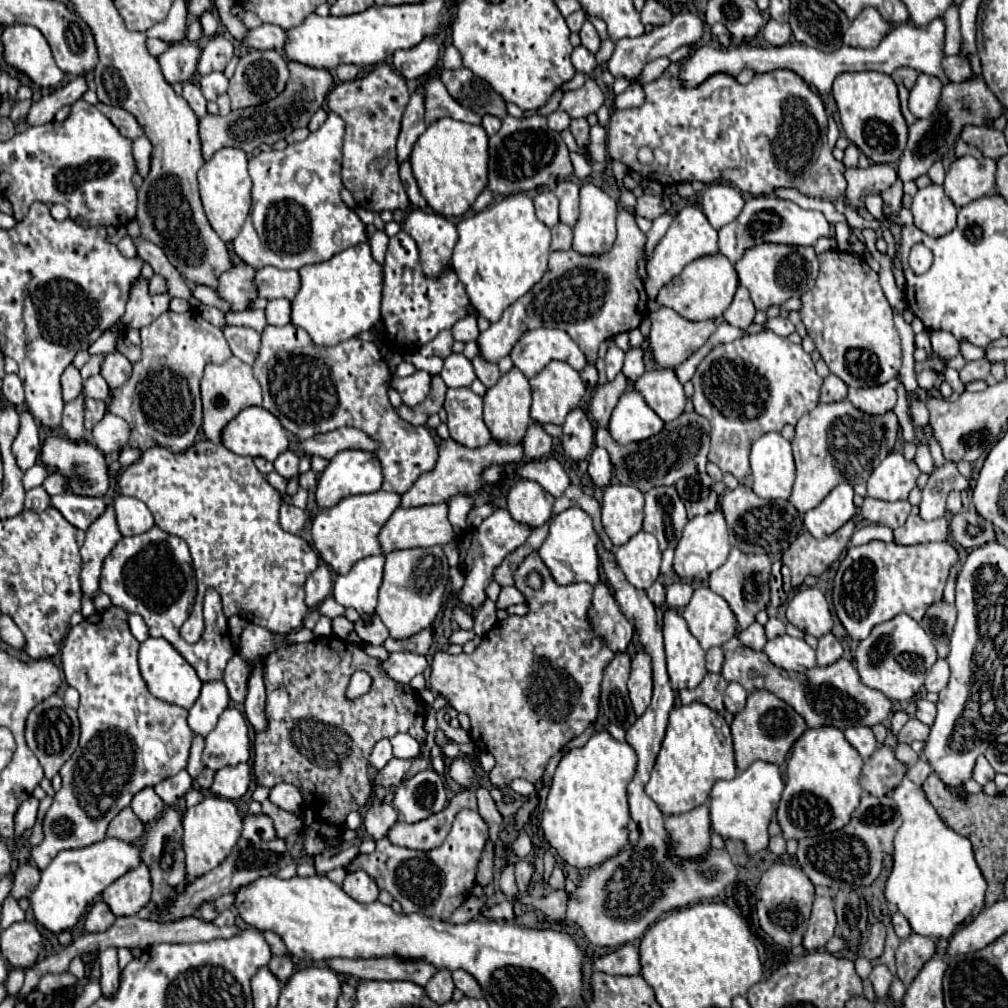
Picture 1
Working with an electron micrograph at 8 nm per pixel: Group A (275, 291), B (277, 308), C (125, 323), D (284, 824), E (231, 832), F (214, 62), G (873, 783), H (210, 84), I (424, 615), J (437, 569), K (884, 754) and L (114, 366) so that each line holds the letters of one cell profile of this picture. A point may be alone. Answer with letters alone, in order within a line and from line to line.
A
B
C
D
E
F
G K
H
I J
L

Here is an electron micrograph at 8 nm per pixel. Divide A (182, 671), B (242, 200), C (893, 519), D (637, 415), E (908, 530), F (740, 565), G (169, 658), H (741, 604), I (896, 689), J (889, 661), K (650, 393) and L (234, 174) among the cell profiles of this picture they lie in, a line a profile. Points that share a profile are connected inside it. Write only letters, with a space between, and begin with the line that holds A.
A G
B L
C
D
E
F H
I J
K

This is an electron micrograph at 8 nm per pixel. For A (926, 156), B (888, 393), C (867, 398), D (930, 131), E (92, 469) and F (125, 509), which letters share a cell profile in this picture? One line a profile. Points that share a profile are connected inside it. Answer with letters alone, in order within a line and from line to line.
A D
B C
E
F

